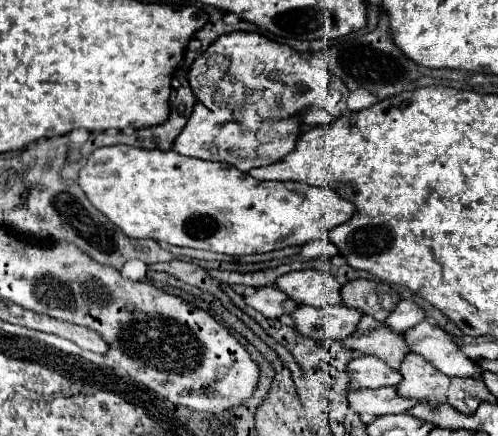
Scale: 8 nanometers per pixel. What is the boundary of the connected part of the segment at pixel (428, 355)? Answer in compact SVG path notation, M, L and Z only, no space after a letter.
M427 319L409 329L403 339L409 351L427 359L427 363L445 375L471 377L473 373L481 373L481 367L465 357L441 327L431 325Z

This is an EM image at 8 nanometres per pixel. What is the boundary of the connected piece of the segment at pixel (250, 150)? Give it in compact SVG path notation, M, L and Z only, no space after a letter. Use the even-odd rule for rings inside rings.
M197 103L187 125L175 139L173 151L187 157L191 155L195 159L227 163L247 173L249 169L271 165L281 157L285 157L295 147L299 133L301 127L297 123L297 117L281 119L281 121L261 121L261 123L215 123L213 113L205 109L201 103Z

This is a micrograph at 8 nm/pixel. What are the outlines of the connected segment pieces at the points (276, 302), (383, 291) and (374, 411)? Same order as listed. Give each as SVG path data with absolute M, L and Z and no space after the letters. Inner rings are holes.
M259 287L253 295L245 297L245 303L269 319L279 319L297 307L297 303L277 287Z
M367 279L349 281L341 289L341 299L345 307L359 309L361 313L375 317L377 321L385 321L391 313L391 307L399 303L399 295L389 285Z
M395 387L381 389L351 389L347 391L347 403L353 413L369 415L387 415L387 413L405 413L415 405L411 399L401 399Z

